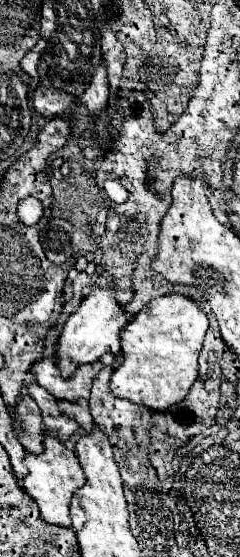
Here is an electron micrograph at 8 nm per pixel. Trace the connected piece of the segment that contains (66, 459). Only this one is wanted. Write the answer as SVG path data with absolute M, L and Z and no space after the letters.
M45 432L43 446L45 446L43 454L39 454L39 456L37 454L27 454L23 458L23 464L29 470L29 474L23 478L23 488L35 498L35 502L41 510L41 518L45 522L59 524L59 526L71 526L69 504L71 504L73 492L85 484L83 470L79 466L77 456L65 446L65 442L55 438L51 432Z

